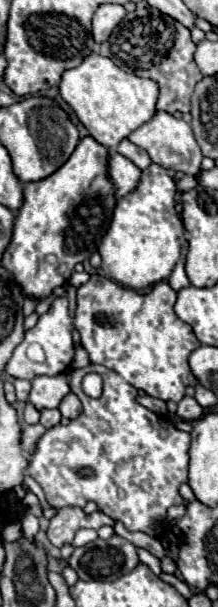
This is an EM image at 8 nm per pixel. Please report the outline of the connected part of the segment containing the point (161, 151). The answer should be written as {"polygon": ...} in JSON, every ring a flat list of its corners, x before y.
{"polygon":[[155,112,153,118,149,122,145,122,143,126,139,126,137,130,133,130,127,136,135,146,143,148,151,162,163,166,163,168,171,168,171,170,183,170,185,174,195,176,201,170,201,150,193,138,191,126,185,120,177,120,175,116,167,114,167,112]]}

